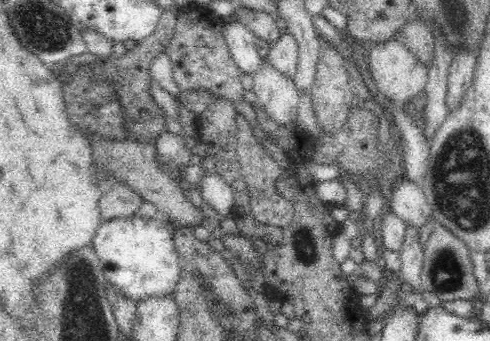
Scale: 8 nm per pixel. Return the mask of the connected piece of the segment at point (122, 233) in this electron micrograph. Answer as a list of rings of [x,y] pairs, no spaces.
[[[132,214],[130,217],[115,217],[101,222],[94,234],[94,247],[104,265],[108,283],[135,303],[148,297],[172,296],[183,266],[182,257],[173,242],[175,228],[168,217],[160,214],[157,218]]]

